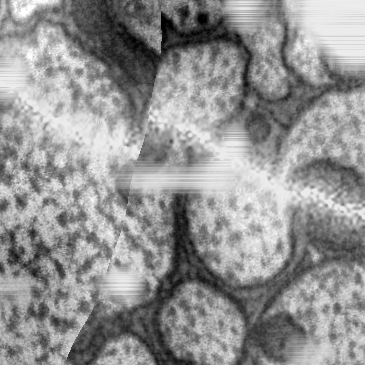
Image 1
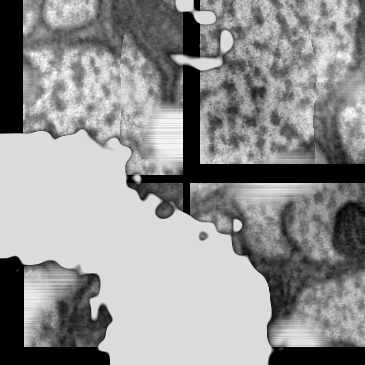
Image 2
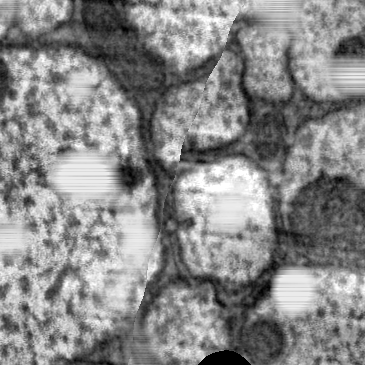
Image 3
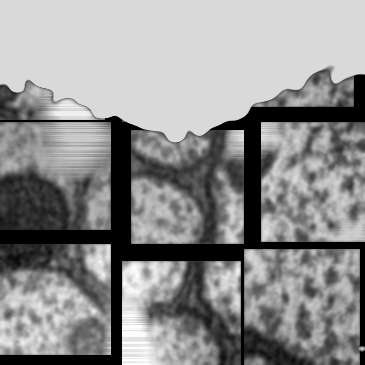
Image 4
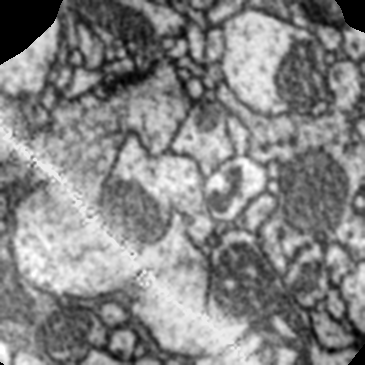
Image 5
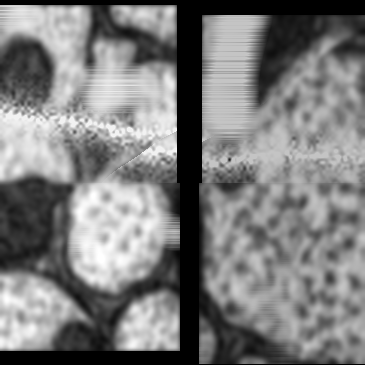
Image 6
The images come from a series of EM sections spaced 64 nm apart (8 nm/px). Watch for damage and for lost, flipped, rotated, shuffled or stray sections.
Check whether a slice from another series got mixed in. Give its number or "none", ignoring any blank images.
5

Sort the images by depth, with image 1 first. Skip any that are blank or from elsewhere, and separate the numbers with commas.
1, 6, 4, 3, 2

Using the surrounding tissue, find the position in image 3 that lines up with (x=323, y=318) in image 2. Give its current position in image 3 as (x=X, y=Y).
(x=322, y=157)

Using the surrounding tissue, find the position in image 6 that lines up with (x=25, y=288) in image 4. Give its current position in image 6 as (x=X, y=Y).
(x=12, y=293)

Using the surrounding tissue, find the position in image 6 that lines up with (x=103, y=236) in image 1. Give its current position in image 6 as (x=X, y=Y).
(x=262, y=220)

